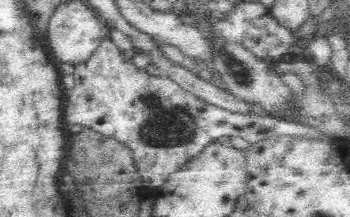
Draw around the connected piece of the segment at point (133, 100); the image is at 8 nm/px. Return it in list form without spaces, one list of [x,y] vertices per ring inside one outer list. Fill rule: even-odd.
[[[103,38],[102,44],[93,52],[93,55],[82,64],[74,66],[74,88],[68,102],[63,104],[61,123],[67,129],[74,123],[91,128],[106,137],[122,142],[131,149],[134,164],[138,174],[142,177],[143,185],[149,189],[158,190],[167,183],[169,176],[179,171],[188,161],[197,157],[209,144],[216,145],[238,136],[249,144],[275,136],[276,133],[293,135],[313,135],[317,130],[293,122],[291,119],[268,115],[257,115],[252,110],[231,111],[203,98],[195,97],[175,83],[170,77],[163,74],[149,75],[145,68],[137,68],[129,59],[129,55],[119,50],[113,42]]]

